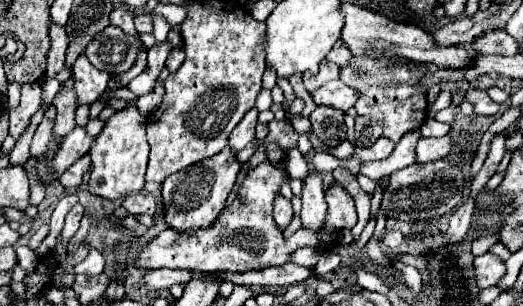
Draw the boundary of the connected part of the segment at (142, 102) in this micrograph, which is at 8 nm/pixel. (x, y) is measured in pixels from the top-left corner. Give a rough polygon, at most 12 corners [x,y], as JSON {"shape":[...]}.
{"shape":[[156,79],[148,95],[136,99],[144,117],[160,105],[164,85]]}

